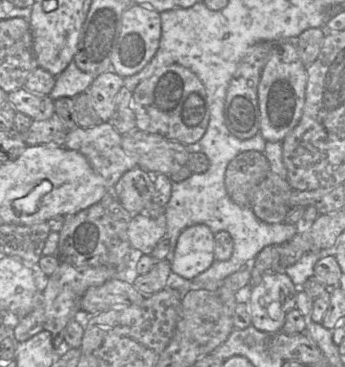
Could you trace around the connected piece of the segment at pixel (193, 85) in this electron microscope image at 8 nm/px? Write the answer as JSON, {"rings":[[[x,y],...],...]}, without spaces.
{"rings":[[[172,64],[157,69],[132,95],[136,129],[158,134],[187,146],[196,146],[209,124],[209,103],[203,83],[188,68]]]}

